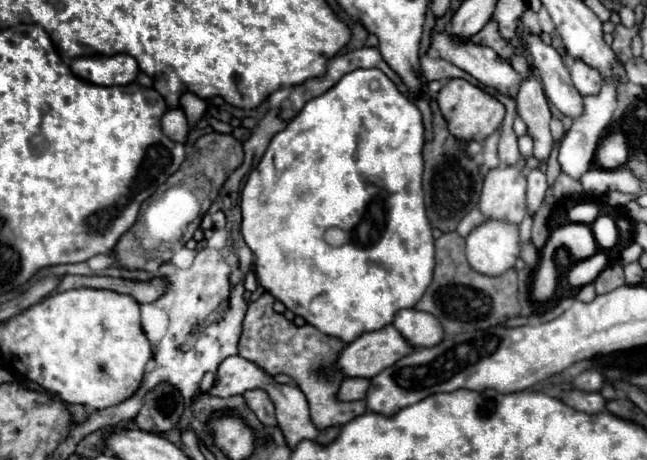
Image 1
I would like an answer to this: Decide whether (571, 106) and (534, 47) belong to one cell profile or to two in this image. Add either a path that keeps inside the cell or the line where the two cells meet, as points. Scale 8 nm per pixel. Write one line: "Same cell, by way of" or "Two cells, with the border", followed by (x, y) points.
Same cell, by way of (542, 65)

